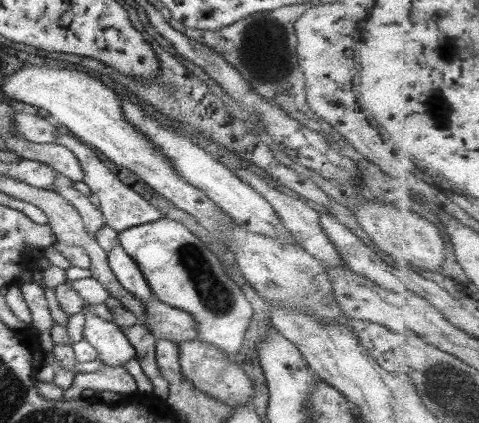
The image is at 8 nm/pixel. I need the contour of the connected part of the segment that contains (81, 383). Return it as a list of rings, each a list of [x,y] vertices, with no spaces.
[[[104,364],[97,372],[77,372],[73,376],[72,384],[62,391],[61,399],[77,399],[83,389],[92,389],[94,392],[107,390],[122,394],[124,397],[137,394],[135,382],[125,369]]]

